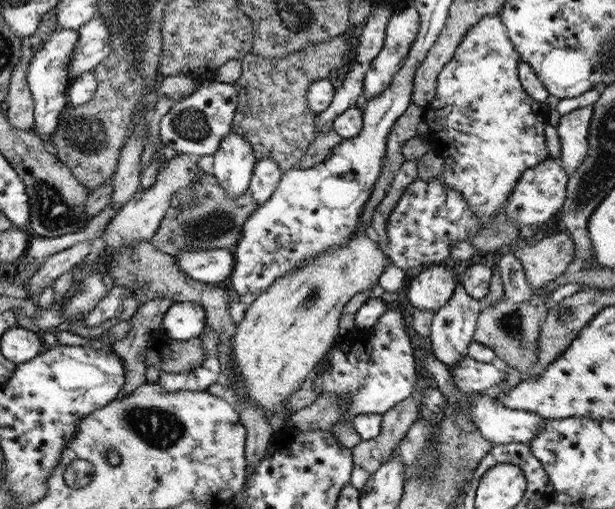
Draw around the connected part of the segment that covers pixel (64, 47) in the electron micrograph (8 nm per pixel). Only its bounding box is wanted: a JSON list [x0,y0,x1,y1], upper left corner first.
[25,29,77,153]

